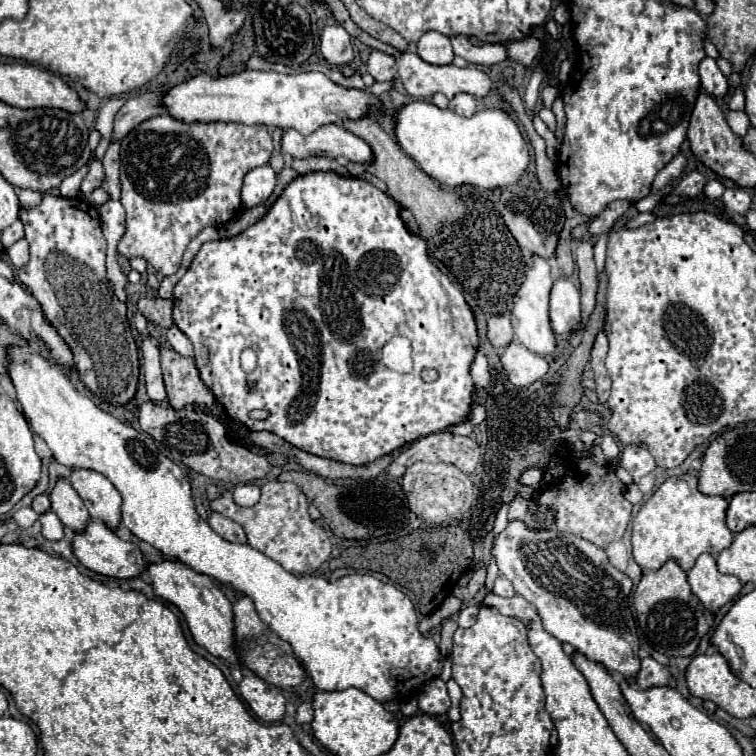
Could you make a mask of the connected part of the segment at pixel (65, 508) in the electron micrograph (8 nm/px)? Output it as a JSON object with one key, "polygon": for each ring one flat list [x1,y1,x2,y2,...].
{"polygon":[[59,477,49,499,51,509,57,513,61,523,65,523,73,531,83,531,83,527,89,523,89,511,69,479]]}

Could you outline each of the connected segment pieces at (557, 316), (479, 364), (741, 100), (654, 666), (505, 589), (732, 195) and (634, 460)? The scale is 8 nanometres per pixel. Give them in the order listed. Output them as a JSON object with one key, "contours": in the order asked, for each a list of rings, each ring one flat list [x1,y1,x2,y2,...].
{"contours":[[[557,279,551,289,549,301,549,319,555,335,565,335,579,327,581,305,579,289,569,279]],[[479,351,473,365,471,365,471,377,475,387,487,387,489,385,489,371,487,371,487,357]],[[736,88,728,103,728,109,734,111,743,111,745,109,745,95,741,88]],[[653,657,641,659,641,669,635,675,635,683,639,687,659,687,659,685,669,685,671,681,671,671,669,667,657,663]],[[499,575,499,577,495,579,493,593,495,593,495,595,501,595,501,597,513,597,513,595,515,595,515,591,513,591,511,583,509,583,503,575]],[[739,187,725,189,725,193,723,193,721,199,723,199,723,203,725,203,731,211,735,211,735,213,739,213,739,215,745,215,747,209,749,209,749,205,751,205,749,193,743,191,743,189,739,189]],[[629,445,621,453,621,467,625,467,637,483,641,477,655,469,655,459,645,447]]]}

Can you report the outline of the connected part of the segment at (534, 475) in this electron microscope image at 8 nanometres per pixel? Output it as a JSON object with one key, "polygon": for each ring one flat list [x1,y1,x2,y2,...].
{"polygon":[[529,467,529,469,525,469,521,473,519,483,521,485,529,485,529,487,539,487,543,477,545,477,545,469,541,469,541,467]]}

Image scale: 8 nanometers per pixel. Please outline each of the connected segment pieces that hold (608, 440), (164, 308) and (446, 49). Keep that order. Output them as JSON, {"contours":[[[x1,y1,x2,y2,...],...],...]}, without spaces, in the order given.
{"contours":[[[605,433,601,447,603,447,603,453,607,455,607,459,615,459,619,455,619,443,611,433]],[[141,297,139,299,139,313,147,321,173,321,171,309,173,309,171,299,159,299,159,297,153,297,153,299]],[[427,31,419,43,417,43,417,55,433,65,447,65,453,61,453,49,449,37,437,33,437,31]]]}

